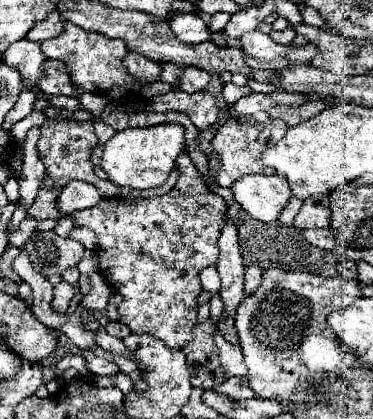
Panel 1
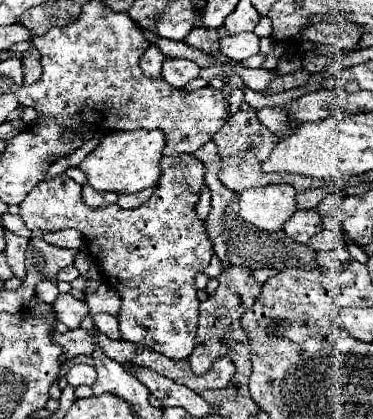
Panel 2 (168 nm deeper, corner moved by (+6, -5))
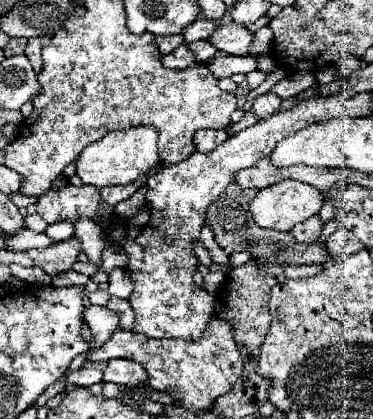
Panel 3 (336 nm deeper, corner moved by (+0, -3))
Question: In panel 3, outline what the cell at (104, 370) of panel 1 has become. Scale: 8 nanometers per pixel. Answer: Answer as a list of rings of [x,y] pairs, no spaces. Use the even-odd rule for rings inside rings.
[[[93,366],[79,368],[77,372],[73,372],[69,376],[69,382],[75,384],[75,386],[89,386],[89,384],[95,384],[95,382],[101,382],[101,380],[103,380],[103,372],[99,368],[93,368]]]

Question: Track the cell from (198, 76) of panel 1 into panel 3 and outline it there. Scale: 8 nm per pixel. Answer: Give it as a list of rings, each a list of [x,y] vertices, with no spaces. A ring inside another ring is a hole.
[[[181,44],[179,48],[175,48],[175,52],[167,54],[167,56],[161,56],[161,62],[165,68],[171,68],[171,70],[185,70],[189,66],[193,66],[197,60],[195,60],[195,54],[189,50],[187,44]]]

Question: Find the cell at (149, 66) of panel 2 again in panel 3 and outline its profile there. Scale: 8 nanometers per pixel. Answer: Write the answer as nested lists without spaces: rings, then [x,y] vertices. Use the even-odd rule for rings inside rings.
[[[175,34],[175,36],[157,36],[157,46],[159,52],[165,56],[169,52],[173,52],[177,46],[183,44],[183,34]]]

